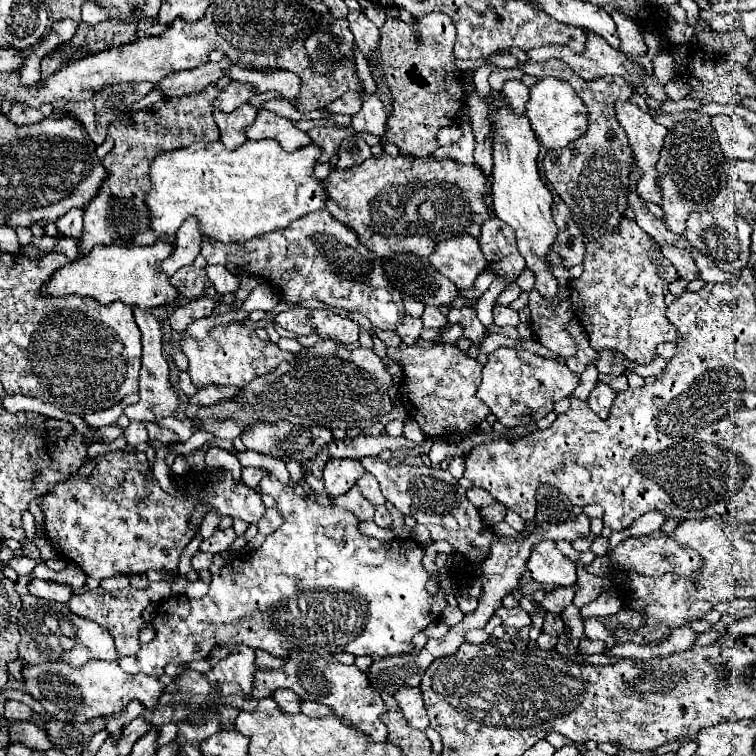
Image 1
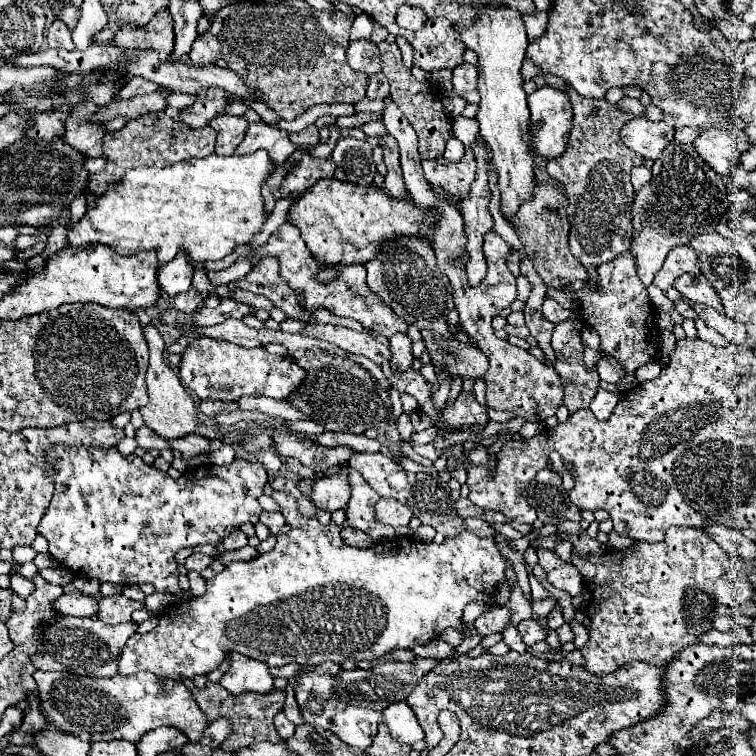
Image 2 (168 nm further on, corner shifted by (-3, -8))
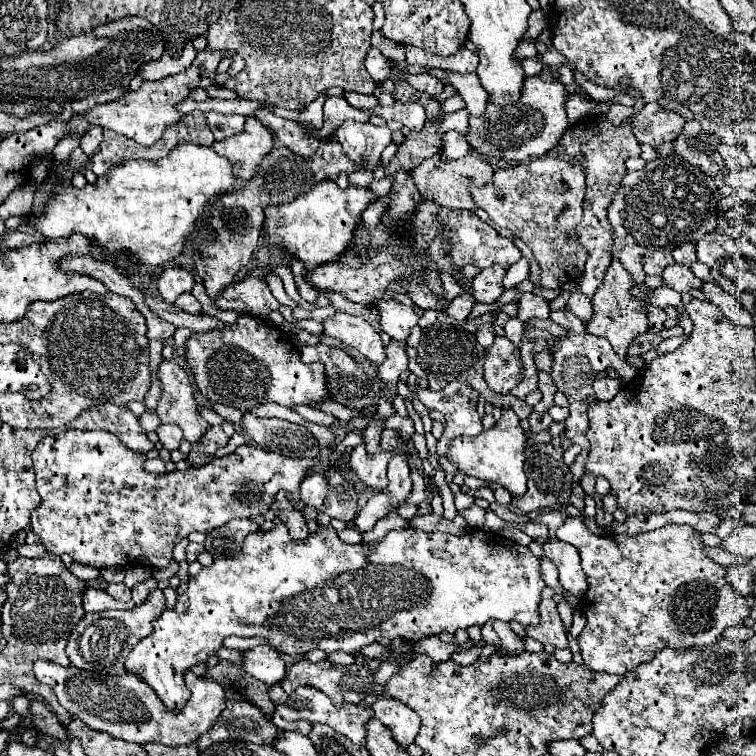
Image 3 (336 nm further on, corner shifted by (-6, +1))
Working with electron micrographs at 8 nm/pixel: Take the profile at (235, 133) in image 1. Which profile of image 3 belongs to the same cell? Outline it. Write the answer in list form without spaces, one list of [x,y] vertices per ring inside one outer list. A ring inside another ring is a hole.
[[[206,112],[206,124],[212,130],[216,140],[230,138],[238,132],[242,132],[244,126],[244,116],[238,114],[218,114],[218,112]]]

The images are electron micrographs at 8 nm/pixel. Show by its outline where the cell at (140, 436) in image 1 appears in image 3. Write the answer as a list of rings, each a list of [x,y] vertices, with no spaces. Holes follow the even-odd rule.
[[[162,424],[162,426],[158,426],[156,434],[158,434],[162,446],[168,450],[176,450],[182,442],[182,428],[178,424]]]

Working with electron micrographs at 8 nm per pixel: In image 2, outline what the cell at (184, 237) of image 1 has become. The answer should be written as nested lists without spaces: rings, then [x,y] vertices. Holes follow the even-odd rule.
[[[179,253],[173,261],[165,263],[159,267],[159,285],[161,289],[175,297],[177,293],[183,293],[191,289],[191,279],[193,279],[193,263],[187,259],[187,253]]]

